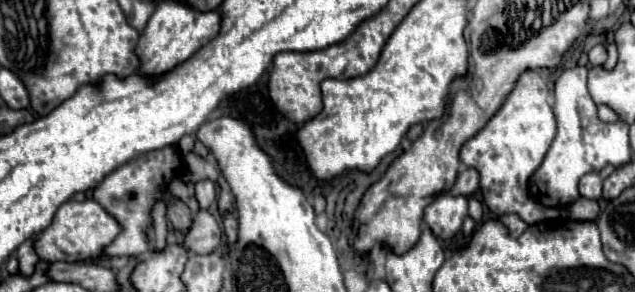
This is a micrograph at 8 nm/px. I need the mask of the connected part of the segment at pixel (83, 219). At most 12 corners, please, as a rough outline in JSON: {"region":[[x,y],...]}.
{"region":[[67,201],[35,241],[41,259],[91,261],[121,233],[97,201]]}

